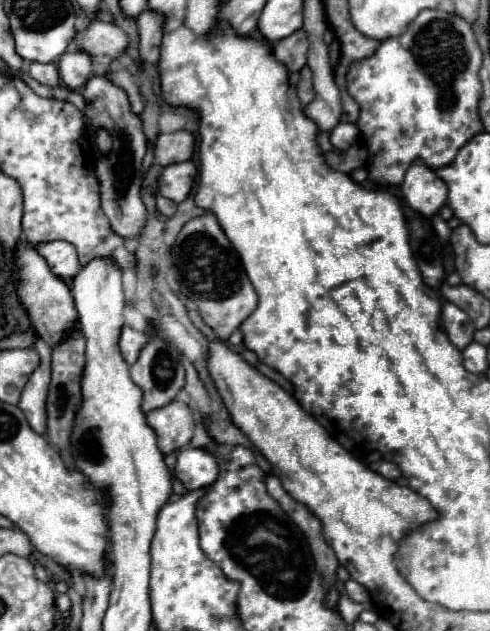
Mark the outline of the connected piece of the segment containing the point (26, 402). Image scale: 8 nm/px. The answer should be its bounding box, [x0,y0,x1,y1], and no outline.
[18,329,52,433]

